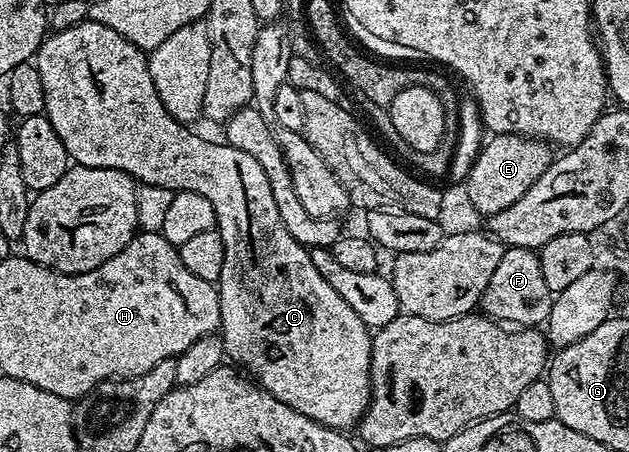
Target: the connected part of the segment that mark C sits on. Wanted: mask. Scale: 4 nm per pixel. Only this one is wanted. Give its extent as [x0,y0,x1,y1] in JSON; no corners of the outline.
[35,19,373,430]

